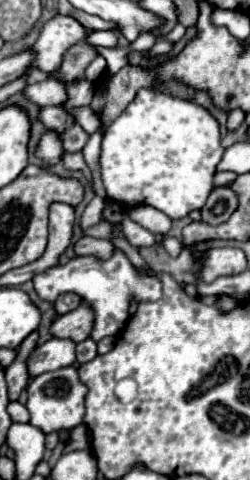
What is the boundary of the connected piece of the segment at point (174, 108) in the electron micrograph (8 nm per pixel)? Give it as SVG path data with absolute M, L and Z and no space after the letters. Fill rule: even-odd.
M140 88L126 110L114 118L102 134L98 166L106 194L122 208L130 210L134 206L152 206L172 220L182 220L192 210L200 210L214 188L212 178L224 154L220 140L220 124L206 108L154 88Z

